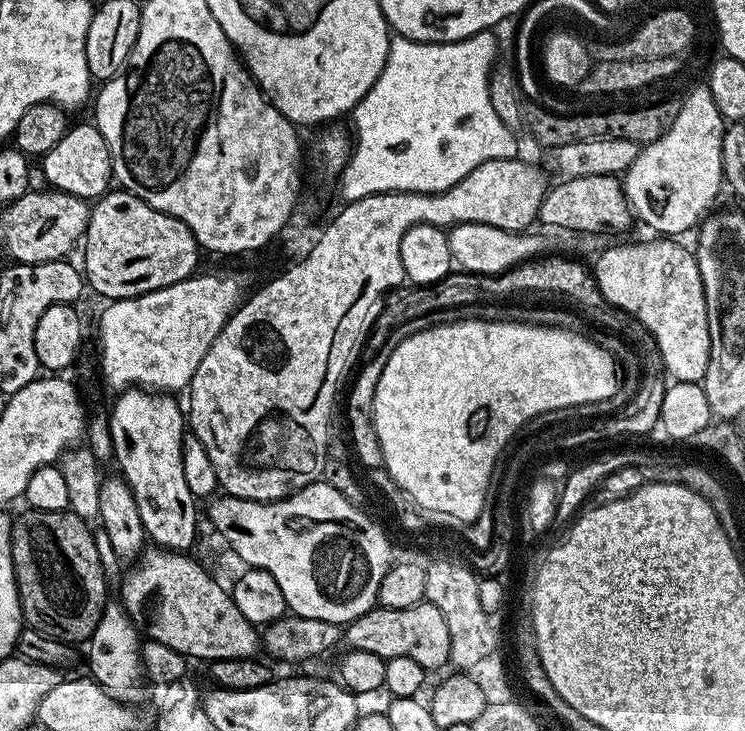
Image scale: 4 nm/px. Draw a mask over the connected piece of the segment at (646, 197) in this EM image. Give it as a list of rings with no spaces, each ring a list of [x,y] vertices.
[[[706,86],[696,88],[688,97],[680,100],[680,109],[678,110],[678,118],[674,118],[672,128],[666,130],[666,134],[662,134],[662,138],[658,138],[653,144],[645,144],[641,147],[638,158],[634,158],[634,162],[622,174],[622,183],[624,185],[624,196],[628,199],[628,205],[632,207],[632,215],[637,221],[640,220],[648,228],[653,228],[653,233],[659,234],[664,238],[680,238],[683,232],[688,232],[697,227],[713,211],[712,203],[716,200],[716,195],[720,192],[720,186],[725,183],[724,172],[722,166],[722,138],[726,127],[726,122],[722,118],[722,114],[718,114],[718,106],[714,106],[714,94],[710,94],[710,90]]]

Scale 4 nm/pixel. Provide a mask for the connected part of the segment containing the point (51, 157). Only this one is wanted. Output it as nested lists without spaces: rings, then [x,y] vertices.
[[[73,123],[64,137],[42,158],[42,169],[47,183],[57,192],[78,196],[89,202],[109,191],[113,183],[112,159],[106,138],[96,129],[95,123]]]

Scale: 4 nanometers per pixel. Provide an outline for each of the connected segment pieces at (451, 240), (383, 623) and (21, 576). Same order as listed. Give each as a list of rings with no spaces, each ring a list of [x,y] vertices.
[[[478,222],[453,224],[448,232],[448,245],[457,269],[465,268],[476,276],[499,276],[501,272],[507,272],[509,268],[539,257],[549,250],[568,250],[574,240],[573,233],[563,230],[549,231],[549,236],[536,231],[507,232],[498,230],[498,226],[486,226]]]
[[[415,604],[406,610],[390,610],[373,606],[366,614],[354,618],[342,632],[343,643],[353,652],[378,654],[384,661],[390,658],[414,658],[425,670],[440,668],[449,663],[450,629],[438,606]]]
[[[24,510],[12,522],[12,565],[20,595],[22,620],[27,627],[46,634],[51,640],[60,640],[73,646],[83,645],[92,637],[104,613],[104,605],[110,600],[110,580],[104,574],[102,558],[98,558],[95,546],[95,534],[88,522],[69,510]]]

